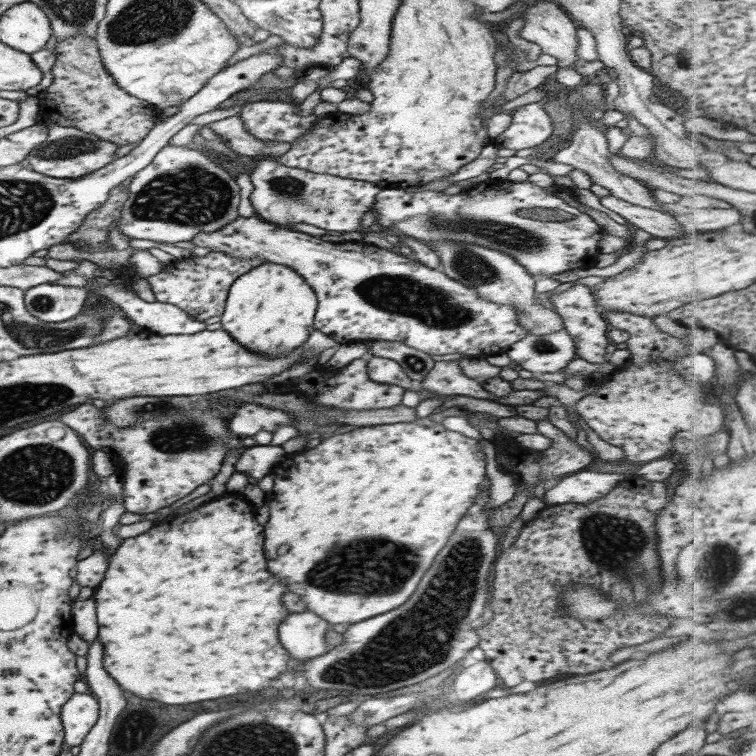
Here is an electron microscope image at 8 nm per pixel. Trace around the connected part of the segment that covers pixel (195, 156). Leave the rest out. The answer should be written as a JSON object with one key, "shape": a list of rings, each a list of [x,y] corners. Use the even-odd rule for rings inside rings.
{"shape":[[[166,143],[145,168],[131,177],[118,231],[129,239],[165,244],[189,242],[195,233],[213,232],[233,222],[238,202],[239,187],[234,177],[212,156],[187,145]]]}

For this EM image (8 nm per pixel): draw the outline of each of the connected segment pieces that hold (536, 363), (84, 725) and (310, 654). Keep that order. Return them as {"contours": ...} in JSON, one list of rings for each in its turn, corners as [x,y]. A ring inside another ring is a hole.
{"contours":[[[[561,327],[551,334],[537,336],[527,333],[505,351],[513,366],[532,374],[552,373],[561,370],[573,357],[575,344]]],[[[73,693],[61,706],[60,722],[66,749],[79,746],[98,718],[98,704],[89,693]]],[[[307,610],[289,614],[277,628],[279,642],[298,661],[315,658],[331,648],[323,637],[330,626],[320,616]]]]}

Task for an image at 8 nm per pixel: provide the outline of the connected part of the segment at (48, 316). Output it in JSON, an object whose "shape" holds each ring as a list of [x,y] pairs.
{"shape":[[[37,284],[24,290],[24,307],[43,322],[63,322],[81,312],[87,293],[84,287]]]}

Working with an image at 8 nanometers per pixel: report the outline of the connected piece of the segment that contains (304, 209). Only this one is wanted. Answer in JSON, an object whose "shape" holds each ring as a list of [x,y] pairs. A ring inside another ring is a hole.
{"shape":[[[257,157],[255,167],[248,176],[253,186],[249,200],[255,216],[264,222],[278,227],[289,228],[292,231],[295,231],[296,224],[311,225],[329,233],[359,231],[363,214],[371,209],[376,199],[376,194],[380,191],[380,188],[376,185],[362,180],[351,180],[345,177],[287,168],[279,164],[275,158],[269,157]]]}

